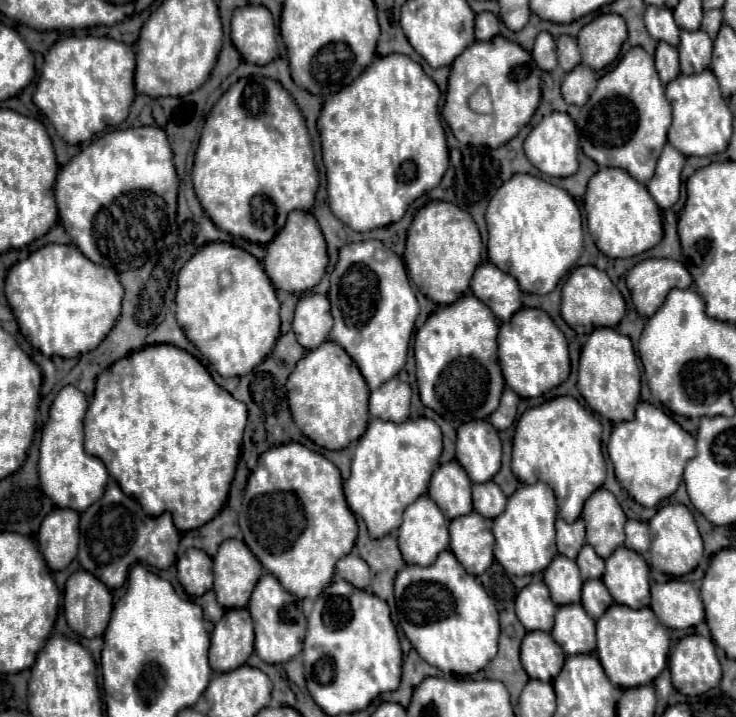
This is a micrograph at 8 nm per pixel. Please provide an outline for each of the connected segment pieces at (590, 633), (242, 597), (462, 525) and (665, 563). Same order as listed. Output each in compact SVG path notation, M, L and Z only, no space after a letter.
M581 604L559 606L551 636L567 656L595 652L595 620Z
M225 540L213 558L215 596L225 608L245 608L263 568L241 540Z
M477 512L459 516L449 524L451 552L473 576L481 576L493 564L493 532L491 520Z
M667 504L649 520L651 528L651 566L669 576L683 576L697 568L703 558L703 540L695 518L683 504Z

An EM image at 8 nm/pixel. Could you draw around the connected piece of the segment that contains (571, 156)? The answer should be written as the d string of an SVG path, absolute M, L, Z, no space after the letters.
M553 112L549 116L545 116L531 130L531 134L527 136L523 148L525 148L525 154L527 154L529 162L537 170L547 174L547 176L567 178L567 176L573 176L577 172L577 168L579 168L579 160L577 160L577 154L579 154L579 134L577 134L575 122L565 112Z

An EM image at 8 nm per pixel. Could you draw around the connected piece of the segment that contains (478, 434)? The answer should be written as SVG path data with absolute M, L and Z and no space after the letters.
M473 420L457 430L457 462L475 484L487 482L501 468L501 440L487 420Z

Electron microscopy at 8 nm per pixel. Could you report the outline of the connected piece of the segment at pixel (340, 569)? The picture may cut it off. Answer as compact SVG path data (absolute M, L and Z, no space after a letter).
M355 552L347 554L337 562L337 572L335 576L347 580L349 584L357 588L367 588L369 586L369 568L367 562L361 556L355 556Z

